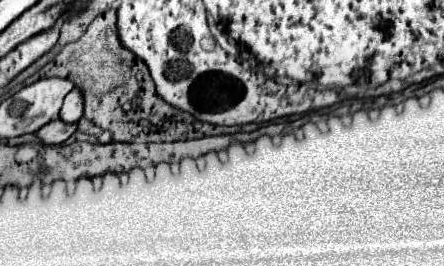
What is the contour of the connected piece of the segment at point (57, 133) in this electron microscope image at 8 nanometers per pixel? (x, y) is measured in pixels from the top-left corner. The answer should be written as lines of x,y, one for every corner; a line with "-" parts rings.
54,119
50,123
46,123
46,127
42,127
38,131
38,137
48,143
48,145
60,145
64,143
74,131
78,129
78,123
70,125
70,123
64,123
62,119

